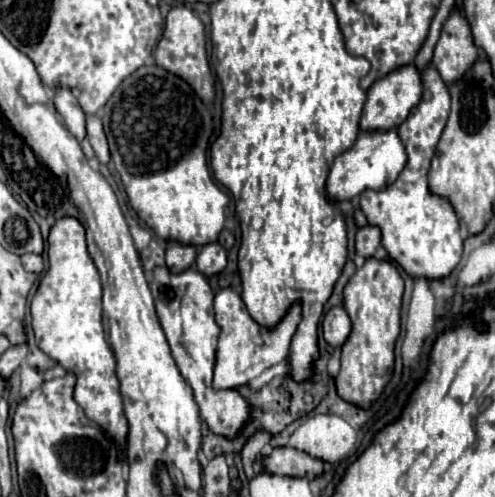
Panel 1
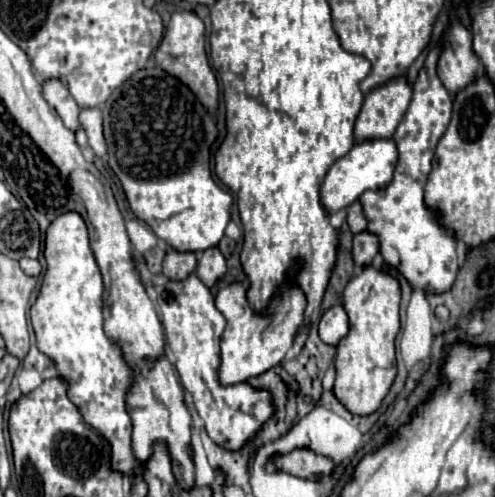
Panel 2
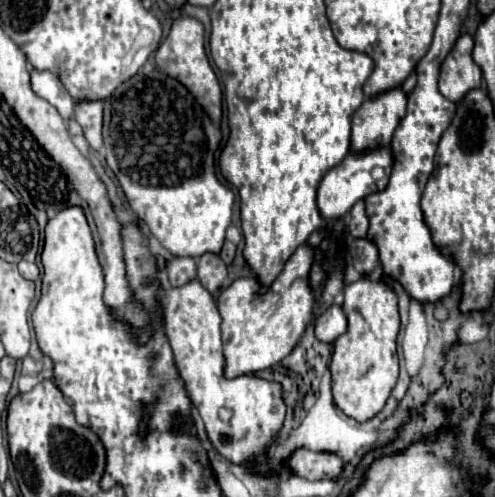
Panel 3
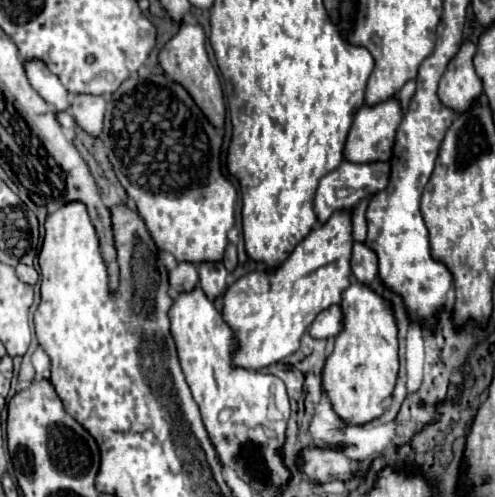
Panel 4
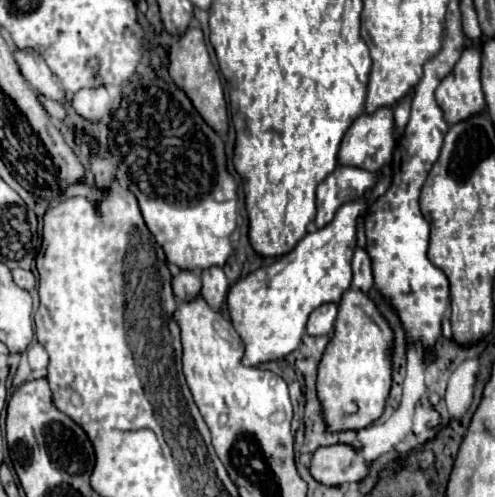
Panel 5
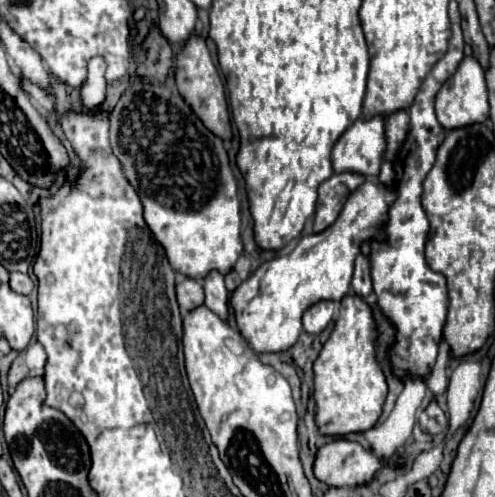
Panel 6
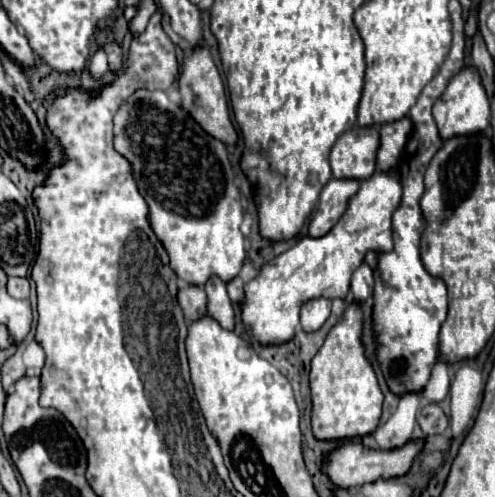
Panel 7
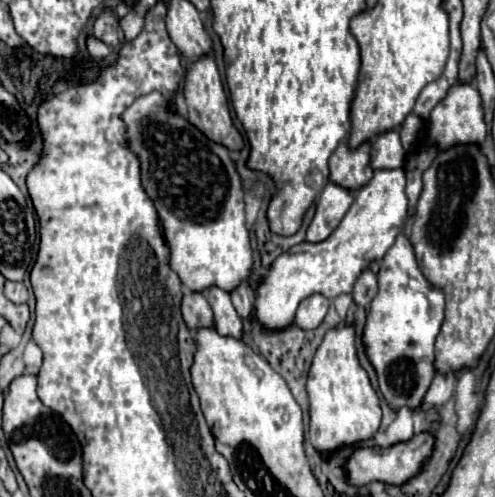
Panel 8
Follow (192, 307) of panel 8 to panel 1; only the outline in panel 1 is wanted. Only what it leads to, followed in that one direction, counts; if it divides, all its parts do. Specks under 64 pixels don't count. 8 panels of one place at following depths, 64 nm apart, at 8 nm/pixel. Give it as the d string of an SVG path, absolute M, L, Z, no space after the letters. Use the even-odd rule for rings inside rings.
M172 240L166 246L166 266L170 272L182 272L194 264L196 252L198 248L194 244L180 244Z

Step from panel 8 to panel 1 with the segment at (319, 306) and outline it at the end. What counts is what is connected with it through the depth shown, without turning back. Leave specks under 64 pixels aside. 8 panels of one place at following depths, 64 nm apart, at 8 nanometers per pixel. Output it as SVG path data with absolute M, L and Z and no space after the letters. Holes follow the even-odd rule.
M334 306L326 312L322 320L322 336L330 346L334 348L342 346L350 336L350 330L352 330L352 322L342 306Z

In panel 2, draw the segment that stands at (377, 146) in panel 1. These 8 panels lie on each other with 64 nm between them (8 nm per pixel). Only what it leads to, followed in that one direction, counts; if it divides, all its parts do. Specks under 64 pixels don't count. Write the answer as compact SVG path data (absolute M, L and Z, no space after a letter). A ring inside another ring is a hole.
M392 138L356 142L346 156L342 156L340 160L336 160L336 164L332 164L332 168L324 178L324 184L320 190L324 208L330 214L338 212L340 208L346 208L354 200L358 200L366 190L380 190L388 186L396 170L396 160L398 160L398 152L396 152L396 142Z

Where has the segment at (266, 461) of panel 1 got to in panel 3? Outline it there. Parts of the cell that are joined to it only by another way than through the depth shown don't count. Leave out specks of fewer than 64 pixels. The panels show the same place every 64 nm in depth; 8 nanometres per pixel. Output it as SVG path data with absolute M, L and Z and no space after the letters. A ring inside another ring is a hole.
M306 448L294 450L294 456L288 460L292 472L308 480L334 480L342 472L344 462L328 452L312 452Z

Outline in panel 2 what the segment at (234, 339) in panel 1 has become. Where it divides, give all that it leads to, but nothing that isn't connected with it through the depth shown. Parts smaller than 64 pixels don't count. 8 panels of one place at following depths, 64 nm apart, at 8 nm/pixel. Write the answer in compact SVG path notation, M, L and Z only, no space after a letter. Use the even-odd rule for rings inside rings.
M230 284L222 288L216 296L216 308L226 318L226 328L220 338L220 370L218 382L224 386L246 382L254 376L264 374L266 370L278 366L286 352L294 344L294 336L300 330L306 298L300 288L282 290L280 296L270 304L268 316L258 316L246 302L246 288L242 284Z

